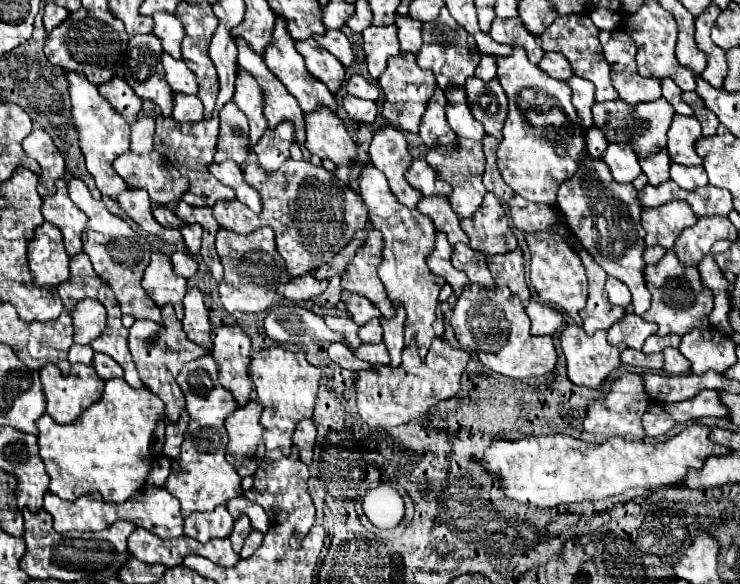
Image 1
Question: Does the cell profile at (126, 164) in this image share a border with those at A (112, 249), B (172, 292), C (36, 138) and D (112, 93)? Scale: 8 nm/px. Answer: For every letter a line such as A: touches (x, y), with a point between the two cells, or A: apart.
A: apart
B: apart
C: apart
D: apart

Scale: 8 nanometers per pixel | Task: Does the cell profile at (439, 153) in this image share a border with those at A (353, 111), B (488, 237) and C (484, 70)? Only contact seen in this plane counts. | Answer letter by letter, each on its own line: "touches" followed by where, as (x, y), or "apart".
A: apart
B: touches (477, 210)
C: apart

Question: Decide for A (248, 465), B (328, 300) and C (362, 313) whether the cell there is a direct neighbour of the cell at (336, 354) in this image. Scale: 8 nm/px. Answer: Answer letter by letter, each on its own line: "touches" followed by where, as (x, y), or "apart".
A: apart
B: apart
C: apart

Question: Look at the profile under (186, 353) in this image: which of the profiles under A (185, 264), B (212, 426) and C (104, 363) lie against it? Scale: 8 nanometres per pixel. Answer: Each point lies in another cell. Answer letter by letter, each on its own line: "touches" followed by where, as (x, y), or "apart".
A: apart
B: touches (191, 361)
C: apart

